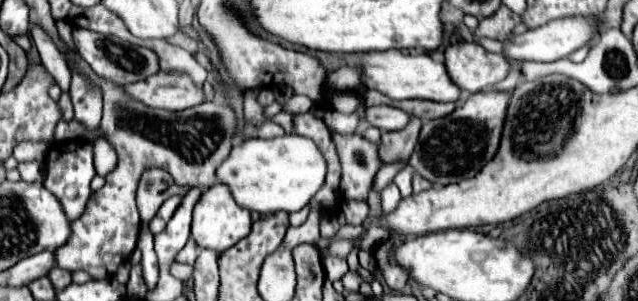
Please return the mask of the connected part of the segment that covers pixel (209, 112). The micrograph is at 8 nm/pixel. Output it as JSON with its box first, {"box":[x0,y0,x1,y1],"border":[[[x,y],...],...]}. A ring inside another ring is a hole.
{"box":[60,55,236,281],"border":[[[72,55],[72,59],[76,59],[80,71],[84,71],[84,75],[88,75],[88,79],[94,83],[100,83],[104,91],[104,113],[100,127],[104,129],[108,143],[114,145],[118,153],[118,165],[112,173],[106,175],[106,185],[88,201],[88,211],[84,211],[80,219],[72,221],[72,239],[68,239],[68,243],[98,243],[98,255],[84,251],[82,247],[78,253],[66,247],[60,251],[60,267],[66,271],[86,271],[90,279],[102,281],[112,277],[136,247],[140,233],[136,187],[142,171],[148,167],[162,167],[180,185],[214,185],[214,171],[232,149],[236,117],[230,105],[216,103],[200,103],[188,111],[178,113],[144,107],[142,103],[128,99],[114,83],[96,79],[94,71],[78,55]]]}

